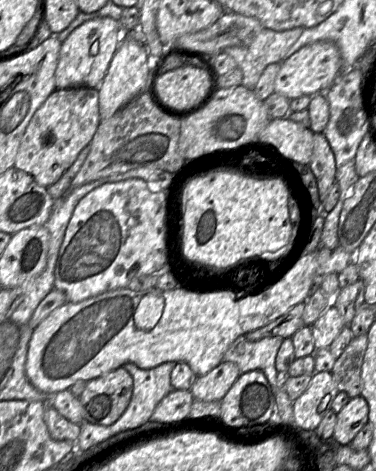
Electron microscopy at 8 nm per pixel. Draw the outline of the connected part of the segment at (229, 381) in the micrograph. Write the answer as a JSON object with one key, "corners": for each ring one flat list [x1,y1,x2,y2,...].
{"corners":[[222,361,207,374,198,376,190,392,194,400,221,401,240,375,235,363]]}

